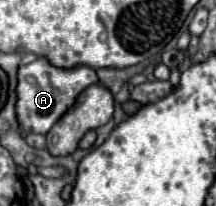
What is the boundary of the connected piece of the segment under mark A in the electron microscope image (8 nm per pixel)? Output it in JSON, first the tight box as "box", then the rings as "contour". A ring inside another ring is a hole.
{"box":[16,58,98,134],"contour":[[[38,58],[32,64],[20,66],[18,70],[18,102],[16,102],[16,114],[20,122],[20,132],[36,132],[36,134],[46,134],[54,122],[76,102],[78,94],[90,86],[98,84],[98,76],[92,68],[88,66],[74,66],[70,70],[58,68],[50,64],[46,58]]]}

